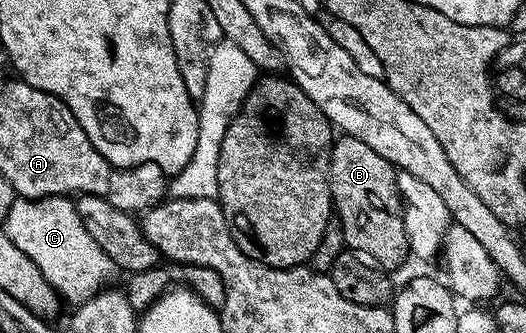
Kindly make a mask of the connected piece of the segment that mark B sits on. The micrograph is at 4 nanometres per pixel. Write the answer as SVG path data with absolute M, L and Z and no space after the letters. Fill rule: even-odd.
M343 134L330 148L330 197L337 222L342 222L347 248L369 257L383 269L398 267L408 259L410 246L402 220L396 168L356 137Z

